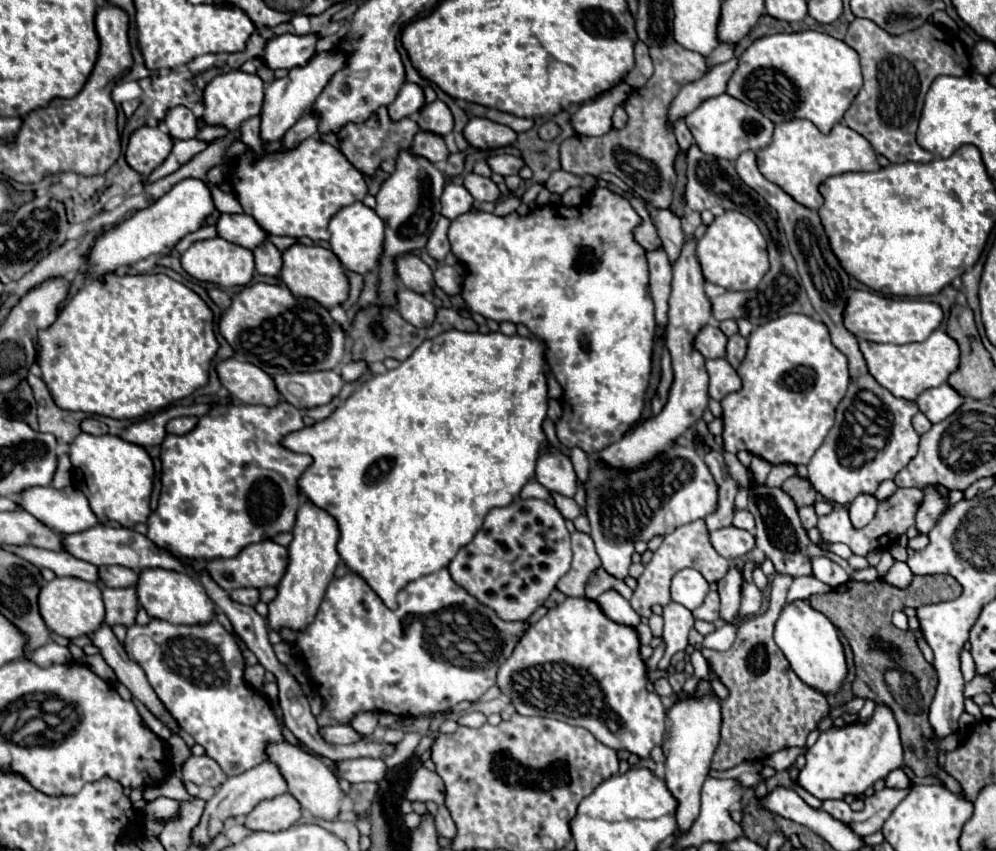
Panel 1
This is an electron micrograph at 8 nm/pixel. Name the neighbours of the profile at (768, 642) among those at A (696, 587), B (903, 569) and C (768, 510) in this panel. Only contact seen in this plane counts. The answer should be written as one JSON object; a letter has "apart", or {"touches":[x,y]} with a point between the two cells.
{"A":"apart","B":"apart","C":{"touches":[785,574]}}

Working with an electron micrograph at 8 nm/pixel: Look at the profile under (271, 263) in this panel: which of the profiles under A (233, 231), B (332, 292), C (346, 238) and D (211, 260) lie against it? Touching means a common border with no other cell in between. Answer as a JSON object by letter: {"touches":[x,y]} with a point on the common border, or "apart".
{"A":{"touches":[260,245]},"B":{"touches":[282,264]},"C":"apart","D":{"touches":[254,261]}}

